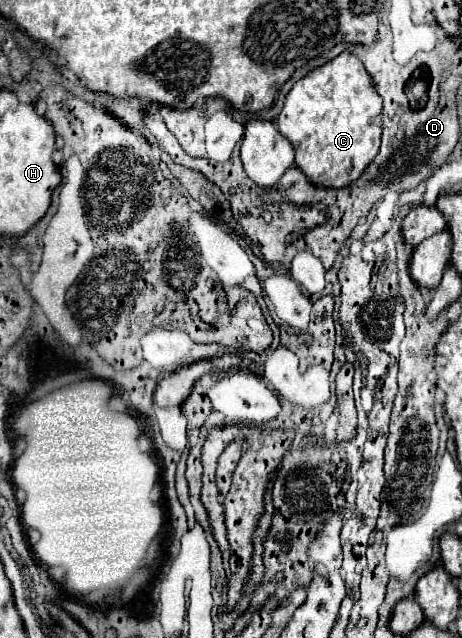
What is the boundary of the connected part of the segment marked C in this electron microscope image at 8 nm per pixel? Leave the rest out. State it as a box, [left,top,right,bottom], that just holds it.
[276,51,382,189]

